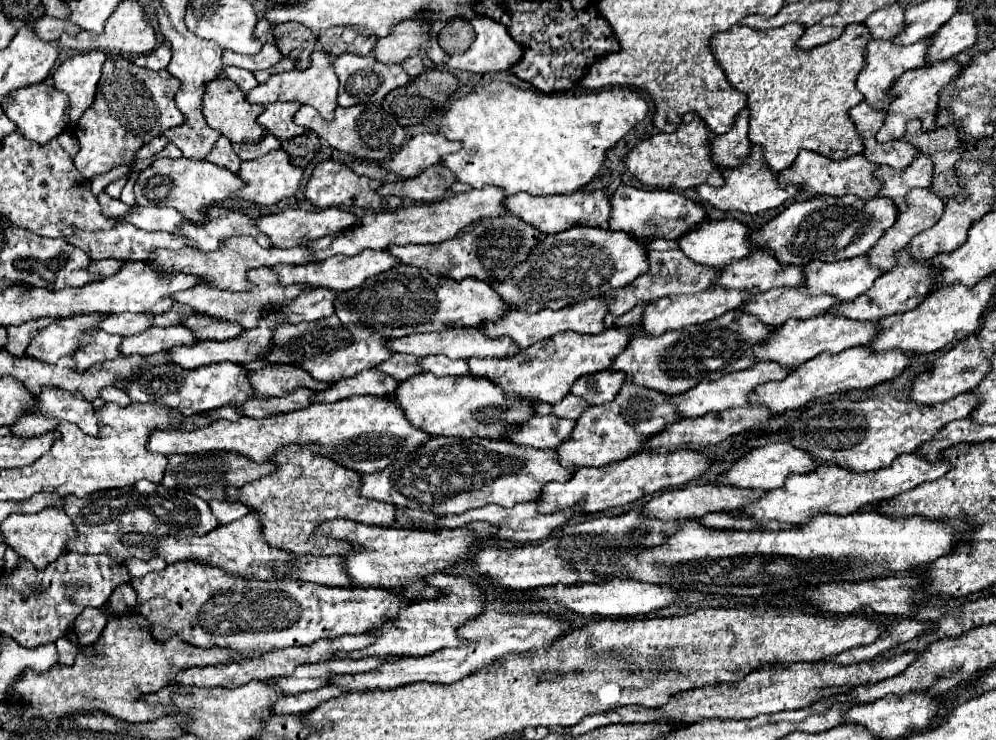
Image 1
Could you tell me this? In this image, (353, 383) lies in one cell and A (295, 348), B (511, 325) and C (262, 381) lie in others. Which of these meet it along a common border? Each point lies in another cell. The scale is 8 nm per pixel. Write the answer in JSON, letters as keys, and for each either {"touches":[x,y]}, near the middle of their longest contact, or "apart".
{"A":{"touches":[353,375]},"B":"apart","C":{"touches":[321,390]}}

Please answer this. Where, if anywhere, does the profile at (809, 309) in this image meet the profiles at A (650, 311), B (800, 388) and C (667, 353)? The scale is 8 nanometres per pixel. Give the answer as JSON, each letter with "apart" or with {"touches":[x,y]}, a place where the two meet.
{"A":{"touches":[744,302]},"B":"apart","C":{"touches":[755,316]}}

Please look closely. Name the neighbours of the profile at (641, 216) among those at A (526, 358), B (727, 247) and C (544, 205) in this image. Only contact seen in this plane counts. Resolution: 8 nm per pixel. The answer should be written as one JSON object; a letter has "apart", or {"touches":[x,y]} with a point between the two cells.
{"A":"apart","B":{"touches":[692,228]},"C":{"touches":[609,211]}}

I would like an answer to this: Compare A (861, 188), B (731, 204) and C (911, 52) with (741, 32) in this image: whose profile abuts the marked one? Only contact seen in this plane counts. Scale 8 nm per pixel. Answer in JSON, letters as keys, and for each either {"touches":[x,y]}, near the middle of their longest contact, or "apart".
{"A":{"touches":[819,154]},"B":{"touches":[763,159]},"C":{"touches":[861,70]}}

